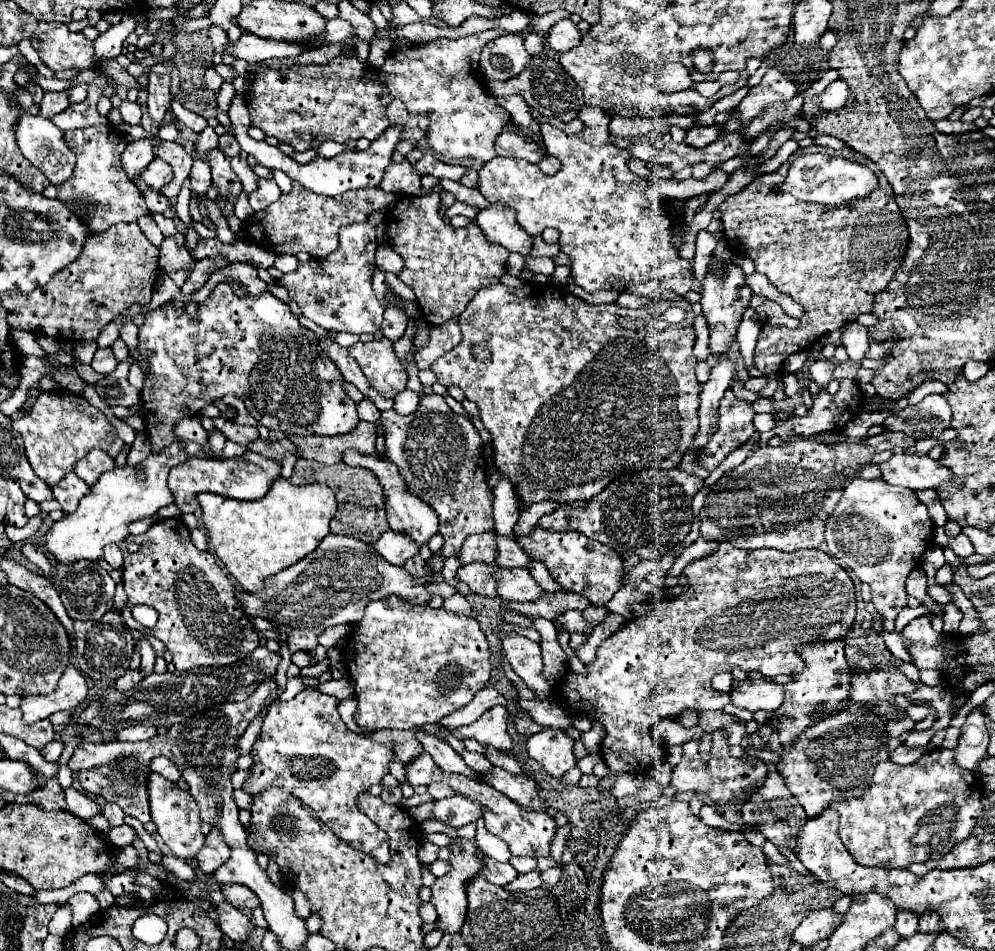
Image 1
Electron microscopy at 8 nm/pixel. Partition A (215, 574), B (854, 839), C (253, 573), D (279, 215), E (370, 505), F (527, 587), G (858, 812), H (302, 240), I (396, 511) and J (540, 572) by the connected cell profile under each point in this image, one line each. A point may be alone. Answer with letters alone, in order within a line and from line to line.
A
B G
C
D H
E
F
I
J

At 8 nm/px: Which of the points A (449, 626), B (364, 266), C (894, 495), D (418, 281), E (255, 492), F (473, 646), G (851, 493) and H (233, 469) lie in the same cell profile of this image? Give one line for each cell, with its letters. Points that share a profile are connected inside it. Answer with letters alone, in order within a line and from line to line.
A F
B
C G
D
E H

